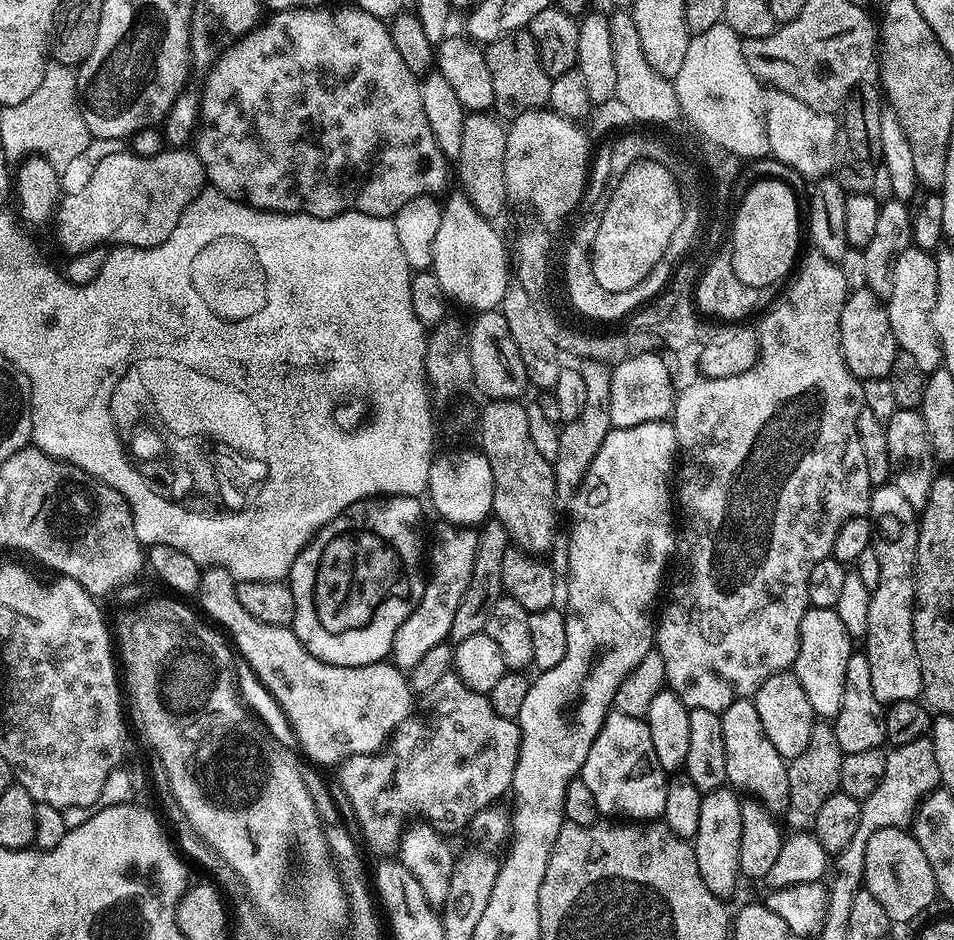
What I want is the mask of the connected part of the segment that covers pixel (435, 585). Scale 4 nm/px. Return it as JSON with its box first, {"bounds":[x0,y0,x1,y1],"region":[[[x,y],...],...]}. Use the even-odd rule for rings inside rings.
{"bounds":[390,522,479,670],"region":[[[447,522],[441,523],[440,526],[436,532],[436,541],[432,544],[432,572],[430,568],[422,598],[410,618],[406,618],[402,626],[398,626],[398,634],[394,634],[390,660],[401,670],[418,666],[418,662],[422,662],[422,654],[430,654],[434,646],[448,640],[458,602],[462,602],[462,594],[466,594],[466,586],[470,586],[479,535],[471,527],[460,527]]]}

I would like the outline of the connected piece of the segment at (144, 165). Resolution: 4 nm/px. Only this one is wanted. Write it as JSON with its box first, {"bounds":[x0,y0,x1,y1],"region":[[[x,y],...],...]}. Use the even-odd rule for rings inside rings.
{"bounds":[56,147,204,257],"region":[[[169,147],[153,156],[135,156],[130,150],[112,152],[93,166],[81,188],[57,203],[56,240],[69,257],[105,246],[153,248],[170,238],[178,218],[204,187],[202,162],[187,147]]]}

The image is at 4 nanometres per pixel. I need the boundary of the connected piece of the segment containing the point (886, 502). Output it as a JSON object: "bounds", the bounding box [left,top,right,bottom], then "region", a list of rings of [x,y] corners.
{"bounds":[862,482,924,705],"region":[[[891,482],[873,487],[870,519],[874,529],[874,547],[878,554],[878,586],[870,598],[870,619],[866,634],[862,637],[862,651],[870,662],[870,682],[874,685],[874,698],[882,705],[915,700],[924,691],[922,686],[922,666],[918,650],[914,646],[914,606],[916,605],[916,551],[920,521],[918,509],[910,506],[906,498]]]}

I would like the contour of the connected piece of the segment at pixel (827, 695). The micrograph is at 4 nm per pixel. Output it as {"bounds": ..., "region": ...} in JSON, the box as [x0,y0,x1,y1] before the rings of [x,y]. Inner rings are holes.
{"bounds":[794,607,854,718],"region":[[[809,607],[808,613],[802,618],[794,671],[817,717],[834,718],[838,710],[842,710],[842,690],[846,690],[846,662],[850,662],[852,657],[852,644],[854,637],[846,630],[842,618],[838,618],[835,607]]]}

